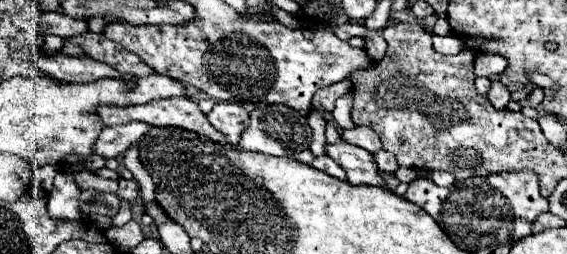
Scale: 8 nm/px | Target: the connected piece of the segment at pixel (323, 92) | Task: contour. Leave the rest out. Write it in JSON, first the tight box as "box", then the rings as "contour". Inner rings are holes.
{"box":[312,78,354,112],"contour":[[[346,78],[346,80],[338,82],[338,84],[332,84],[332,86],[320,88],[320,90],[314,94],[314,98],[312,98],[312,106],[314,106],[316,110],[322,108],[322,110],[332,112],[336,100],[338,100],[340,96],[344,96],[346,92],[352,92],[352,88],[354,88],[352,78]]]}

